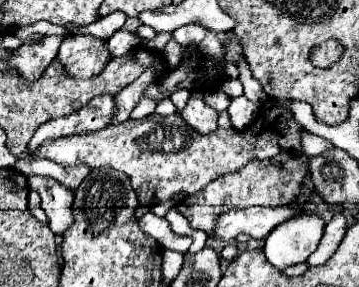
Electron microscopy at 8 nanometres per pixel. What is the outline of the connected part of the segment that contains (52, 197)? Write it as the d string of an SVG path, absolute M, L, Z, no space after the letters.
M30 176L28 188L36 190L42 196L42 210L48 216L48 226L54 234L62 234L72 222L72 200L74 192L66 190L60 182L46 176Z

